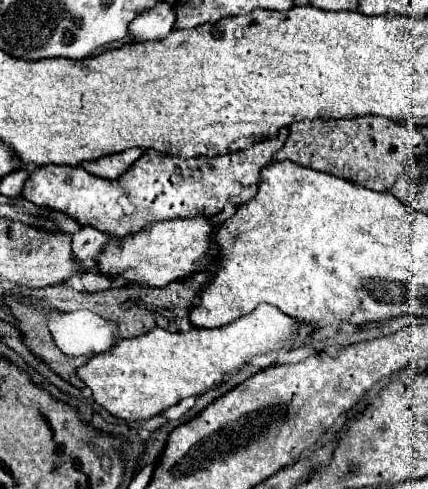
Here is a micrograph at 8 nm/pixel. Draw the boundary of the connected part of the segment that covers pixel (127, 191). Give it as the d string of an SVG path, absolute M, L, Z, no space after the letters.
M281 129L273 139L263 139L245 151L215 155L213 159L205 155L181 159L175 155L161 155L159 151L147 151L119 179L95 177L85 173L83 167L43 165L29 173L21 197L37 207L61 211L77 223L91 225L111 237L125 237L153 221L217 215L223 211L225 203L233 203L235 207L247 203L257 193L261 169L273 161L275 151L283 147L287 135L289 129Z

